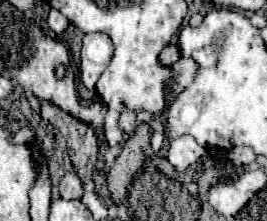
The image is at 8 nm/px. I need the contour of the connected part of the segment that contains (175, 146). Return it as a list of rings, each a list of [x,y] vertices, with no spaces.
[[[179,136],[169,140],[169,150],[167,150],[167,160],[177,168],[185,170],[191,164],[195,164],[203,156],[203,148],[191,138],[191,136]]]

